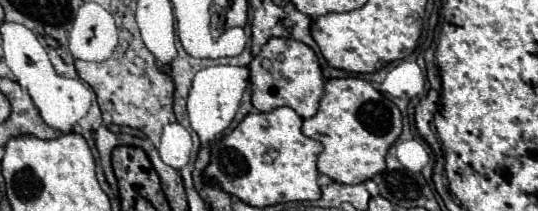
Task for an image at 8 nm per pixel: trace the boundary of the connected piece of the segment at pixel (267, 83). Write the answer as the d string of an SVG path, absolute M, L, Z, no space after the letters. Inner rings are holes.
M274 38L264 44L258 56L248 66L252 82L252 104L260 112L272 112L280 106L290 106L302 118L310 118L318 112L318 102L324 94L324 80L314 50L298 40ZM276 56L282 56L278 62Z

